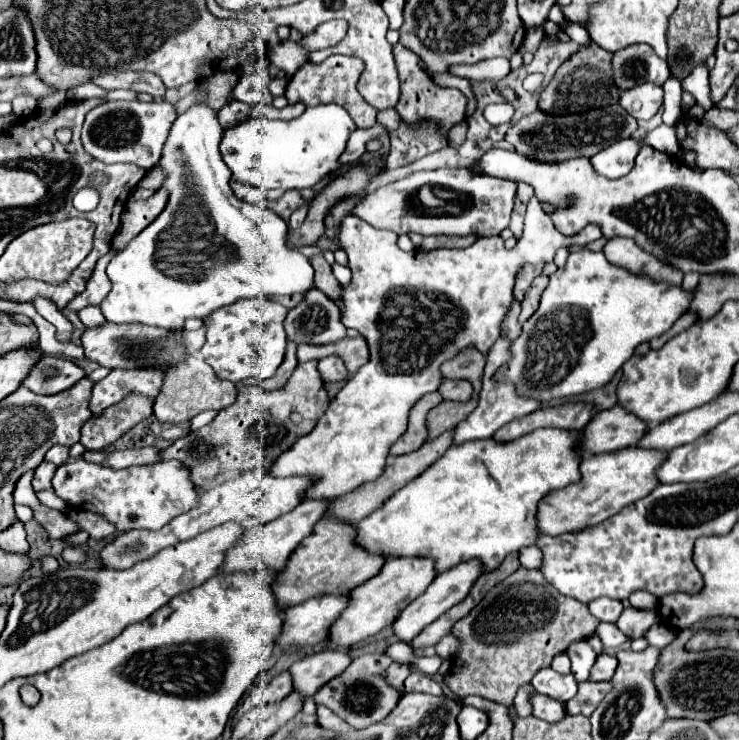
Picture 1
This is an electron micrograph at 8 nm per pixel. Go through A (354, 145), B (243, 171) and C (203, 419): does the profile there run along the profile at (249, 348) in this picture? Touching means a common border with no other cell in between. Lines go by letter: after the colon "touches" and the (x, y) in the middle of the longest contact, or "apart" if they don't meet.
A: apart
B: apart
C: apart

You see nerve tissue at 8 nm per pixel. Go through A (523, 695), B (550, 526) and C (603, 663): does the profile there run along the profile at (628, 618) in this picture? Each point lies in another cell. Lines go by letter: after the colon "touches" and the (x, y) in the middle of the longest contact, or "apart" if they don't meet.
A: apart
B: apart
C: apart

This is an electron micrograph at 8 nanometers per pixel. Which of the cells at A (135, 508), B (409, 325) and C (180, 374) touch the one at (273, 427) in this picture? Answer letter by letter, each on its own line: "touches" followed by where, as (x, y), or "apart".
A: touches (185, 468)
B: touches (302, 436)
C: touches (232, 402)

